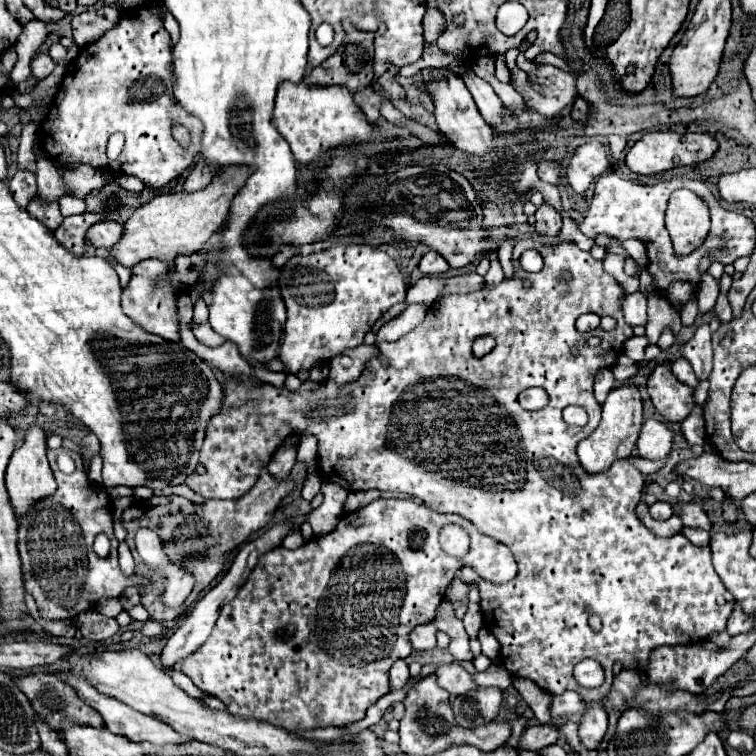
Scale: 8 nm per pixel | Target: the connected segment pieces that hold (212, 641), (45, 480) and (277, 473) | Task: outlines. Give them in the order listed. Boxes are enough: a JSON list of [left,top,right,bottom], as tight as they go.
[[175,500,517,730],[5,424,57,518],[267,434,299,480]]

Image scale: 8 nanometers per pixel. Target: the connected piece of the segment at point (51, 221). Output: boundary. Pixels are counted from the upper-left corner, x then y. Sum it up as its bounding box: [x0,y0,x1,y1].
[27,196,63,232]

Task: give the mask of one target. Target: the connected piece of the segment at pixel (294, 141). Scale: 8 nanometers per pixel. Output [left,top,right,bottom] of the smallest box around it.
[273,82,373,164]

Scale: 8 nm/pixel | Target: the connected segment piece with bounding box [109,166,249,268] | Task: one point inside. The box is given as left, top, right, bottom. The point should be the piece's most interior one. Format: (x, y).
(171, 225)

